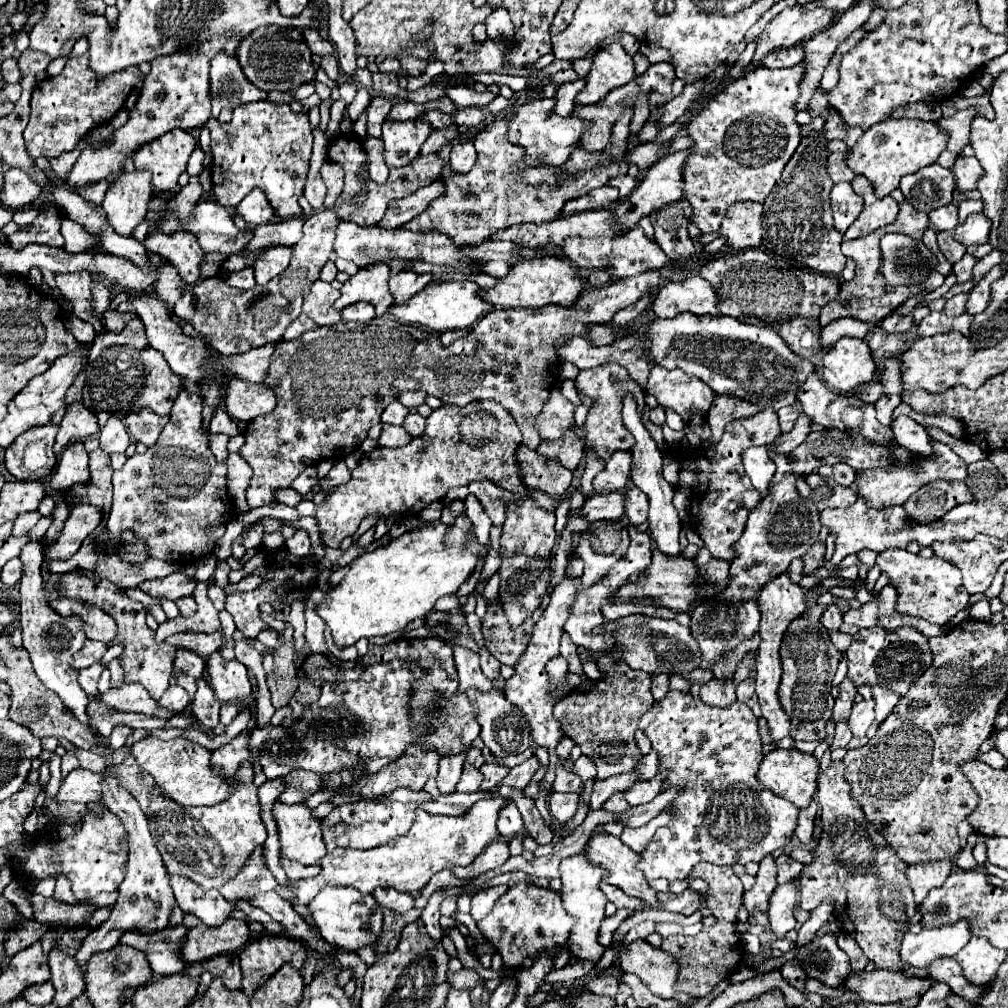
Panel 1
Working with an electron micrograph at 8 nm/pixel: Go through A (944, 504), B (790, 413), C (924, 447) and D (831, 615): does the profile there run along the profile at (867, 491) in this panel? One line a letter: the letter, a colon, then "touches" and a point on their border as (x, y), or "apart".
A: touches (929, 483)
B: apart
C: touches (924, 454)
D: apart

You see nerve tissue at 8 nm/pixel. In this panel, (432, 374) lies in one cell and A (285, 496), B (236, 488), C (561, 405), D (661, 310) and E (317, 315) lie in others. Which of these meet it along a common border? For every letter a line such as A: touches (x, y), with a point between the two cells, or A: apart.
A: touches (278, 490)
B: touches (250, 478)
C: touches (539, 413)
D: touches (657, 291)
E: touches (329, 325)

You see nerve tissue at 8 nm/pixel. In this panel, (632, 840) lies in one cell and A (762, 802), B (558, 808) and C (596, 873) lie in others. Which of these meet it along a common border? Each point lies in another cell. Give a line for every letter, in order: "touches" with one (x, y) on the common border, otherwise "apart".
A: touches (659, 827)
B: apart
C: apart

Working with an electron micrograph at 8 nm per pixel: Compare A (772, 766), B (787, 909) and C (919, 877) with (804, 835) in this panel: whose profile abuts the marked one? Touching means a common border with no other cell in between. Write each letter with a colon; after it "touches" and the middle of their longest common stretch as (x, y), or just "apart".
A: touches (807, 804)
B: apart
C: apart

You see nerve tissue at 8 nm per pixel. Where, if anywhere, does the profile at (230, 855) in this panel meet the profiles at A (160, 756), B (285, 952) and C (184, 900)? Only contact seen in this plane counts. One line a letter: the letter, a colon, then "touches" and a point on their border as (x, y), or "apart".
A: touches (193, 806)
B: apart
C: touches (193, 880)

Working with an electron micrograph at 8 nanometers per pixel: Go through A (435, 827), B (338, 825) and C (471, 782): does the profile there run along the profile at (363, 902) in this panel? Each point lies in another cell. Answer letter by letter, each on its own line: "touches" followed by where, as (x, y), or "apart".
A: touches (338, 886)
B: apart
C: apart

